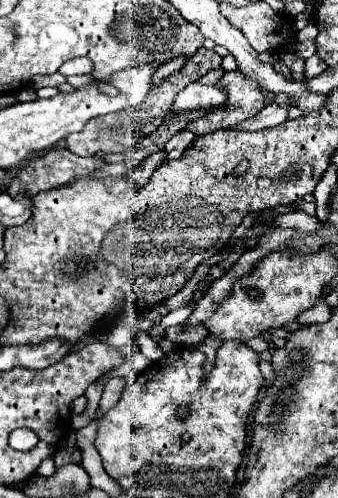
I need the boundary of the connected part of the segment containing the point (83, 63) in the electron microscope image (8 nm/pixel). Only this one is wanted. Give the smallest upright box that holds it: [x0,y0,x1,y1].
[60,58,92,78]

